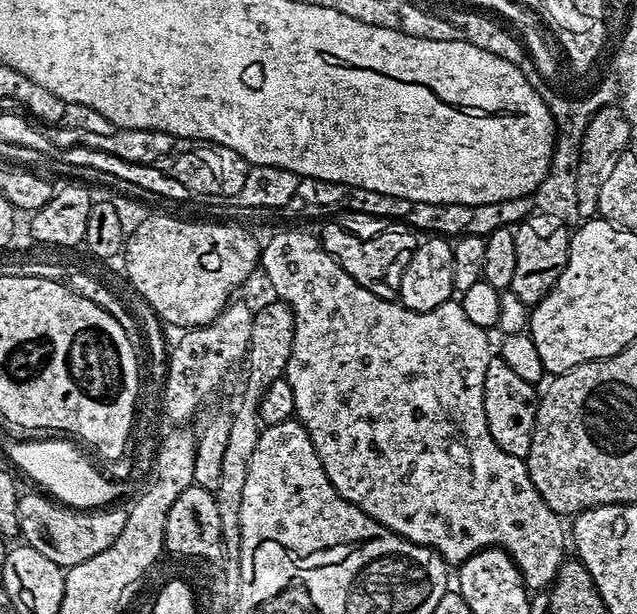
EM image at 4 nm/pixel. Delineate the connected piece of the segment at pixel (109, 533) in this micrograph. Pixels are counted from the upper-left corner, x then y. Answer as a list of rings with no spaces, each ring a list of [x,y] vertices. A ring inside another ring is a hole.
[[[31,491],[23,493],[19,498],[19,531],[22,540],[32,545],[41,555],[53,559],[53,563],[70,567],[77,563],[85,563],[85,559],[93,559],[93,555],[101,555],[117,535],[121,535],[125,527],[127,509],[116,507],[85,509],[70,508],[62,503],[56,503],[50,496],[42,492]]]

